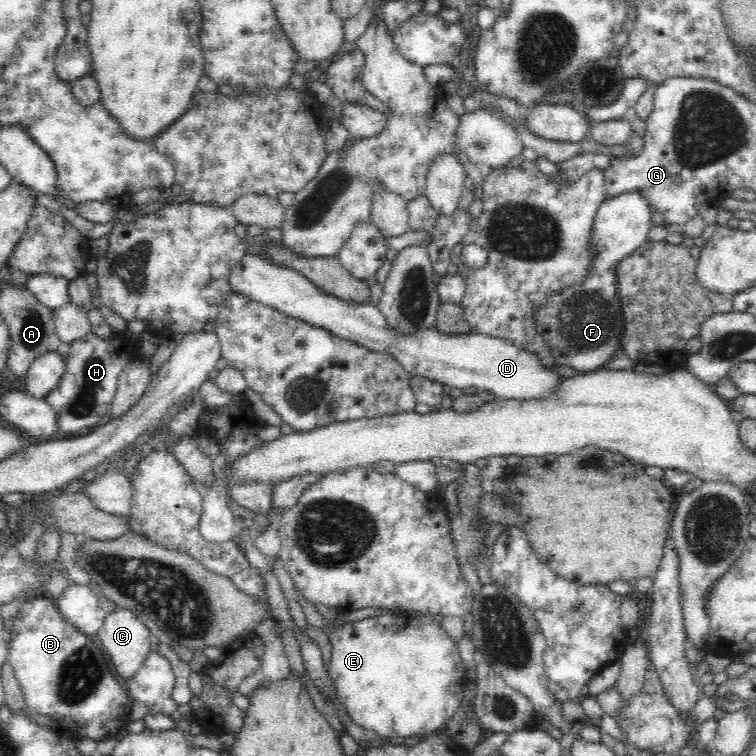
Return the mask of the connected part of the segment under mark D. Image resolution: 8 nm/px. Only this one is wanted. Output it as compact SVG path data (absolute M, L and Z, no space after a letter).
M261 251L247 252L229 270L228 278L233 293L329 330L372 351L386 351L410 376L426 377L442 383L447 389L474 386L478 391L488 391L502 400L539 399L553 393L564 378L553 367L540 364L537 356L518 348L508 339L474 333L444 334L436 327L418 330L412 335L396 332L388 326L376 304L354 304L328 295L294 269L282 267L270 257L262 257Z

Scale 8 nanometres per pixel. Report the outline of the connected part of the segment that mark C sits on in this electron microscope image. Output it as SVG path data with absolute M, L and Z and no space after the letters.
M119 607L104 618L104 625L98 630L95 640L108 652L114 670L123 679L130 679L140 668L146 656L150 652L152 634L140 618L132 612L132 609Z

